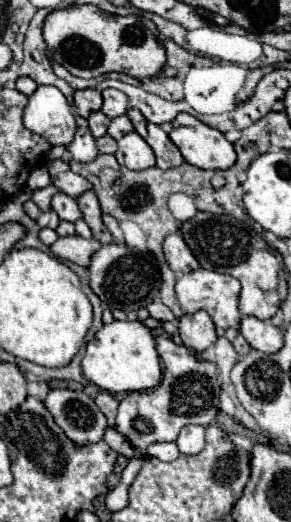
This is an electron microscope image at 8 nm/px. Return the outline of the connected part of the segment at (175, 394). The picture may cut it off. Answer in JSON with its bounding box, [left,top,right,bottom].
[115,338,221,452]

